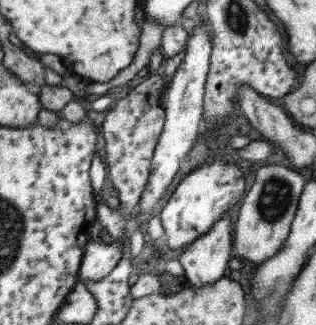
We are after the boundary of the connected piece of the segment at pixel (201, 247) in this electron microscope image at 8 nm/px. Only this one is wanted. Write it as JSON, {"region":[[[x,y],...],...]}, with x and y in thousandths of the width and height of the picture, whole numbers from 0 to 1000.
{"region":[[[709,665],[680,698],[582,763],[563,800],[598,880],[655,880],[715,858],[725,806],[744,791],[734,665]]]}

